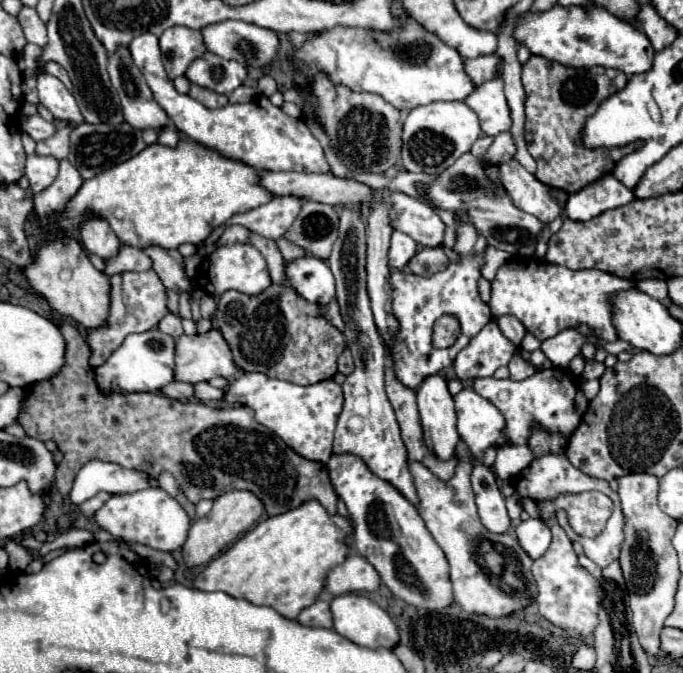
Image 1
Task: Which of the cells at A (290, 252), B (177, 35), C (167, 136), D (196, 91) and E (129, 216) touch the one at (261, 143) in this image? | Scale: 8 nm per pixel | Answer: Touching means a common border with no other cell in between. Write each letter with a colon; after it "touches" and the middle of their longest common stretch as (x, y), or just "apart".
A: apart
B: touches (162, 61)
C: touches (176, 128)
D: touches (204, 104)
E: touches (220, 152)

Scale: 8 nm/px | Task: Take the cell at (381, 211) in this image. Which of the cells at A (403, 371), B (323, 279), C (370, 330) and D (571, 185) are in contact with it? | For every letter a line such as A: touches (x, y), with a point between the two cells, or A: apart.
A: touches (391, 308)
B: apart
C: touches (366, 286)
D: apart

